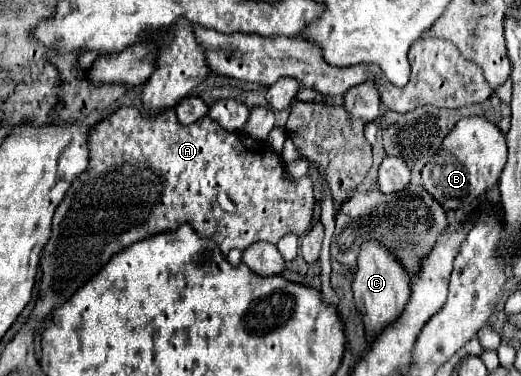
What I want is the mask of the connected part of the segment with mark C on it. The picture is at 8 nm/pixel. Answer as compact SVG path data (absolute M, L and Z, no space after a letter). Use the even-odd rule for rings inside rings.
M365 241L357 257L357 269L353 275L353 293L359 315L365 323L367 339L373 339L385 325L395 321L409 301L409 273L405 271L403 263L381 245L381 241Z

